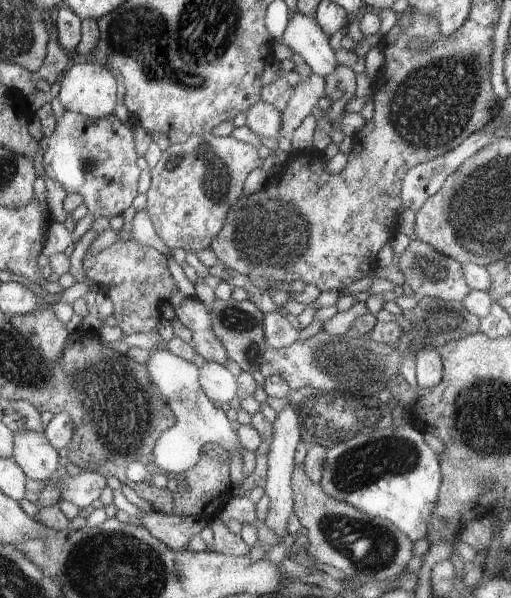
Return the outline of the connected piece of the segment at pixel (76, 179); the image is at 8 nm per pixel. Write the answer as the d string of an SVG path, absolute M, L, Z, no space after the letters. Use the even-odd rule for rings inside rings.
M65 111L57 119L55 132L46 140L48 148L44 150L43 162L46 177L60 183L66 193L80 194L85 199L88 214L93 214L96 219L100 216L112 219L122 215L124 210L132 206L134 198L139 194L137 189L141 170L137 166L139 156L135 148L133 130L132 125L122 124L115 115L94 119Z

